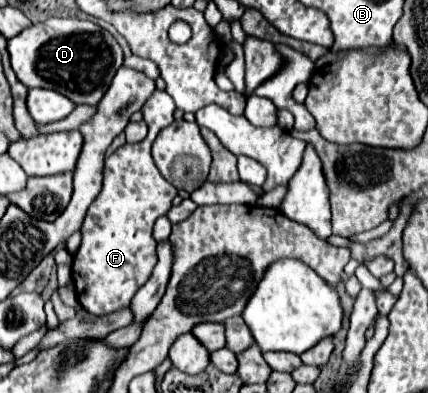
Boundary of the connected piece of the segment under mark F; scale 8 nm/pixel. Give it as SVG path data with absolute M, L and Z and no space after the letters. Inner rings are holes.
M156 90L152 94L150 102L146 102L146 106L142 108L144 120L148 124L148 136L138 144L120 146L112 156L106 158L104 186L88 208L88 214L82 224L82 244L80 244L80 248L74 256L74 264L72 264L72 278L76 284L78 302L94 316L104 316L104 314L118 310L120 300L132 300L134 294L138 292L138 286L142 286L142 282L146 282L146 278L150 278L150 270L156 266L158 258L156 258L156 240L152 236L152 228L154 228L154 222L172 208L172 200L176 198L178 190L160 174L160 170L156 168L156 164L152 160L150 148L152 148L158 132L164 126L170 126L174 122L174 110L176 110L174 100L166 92Z

